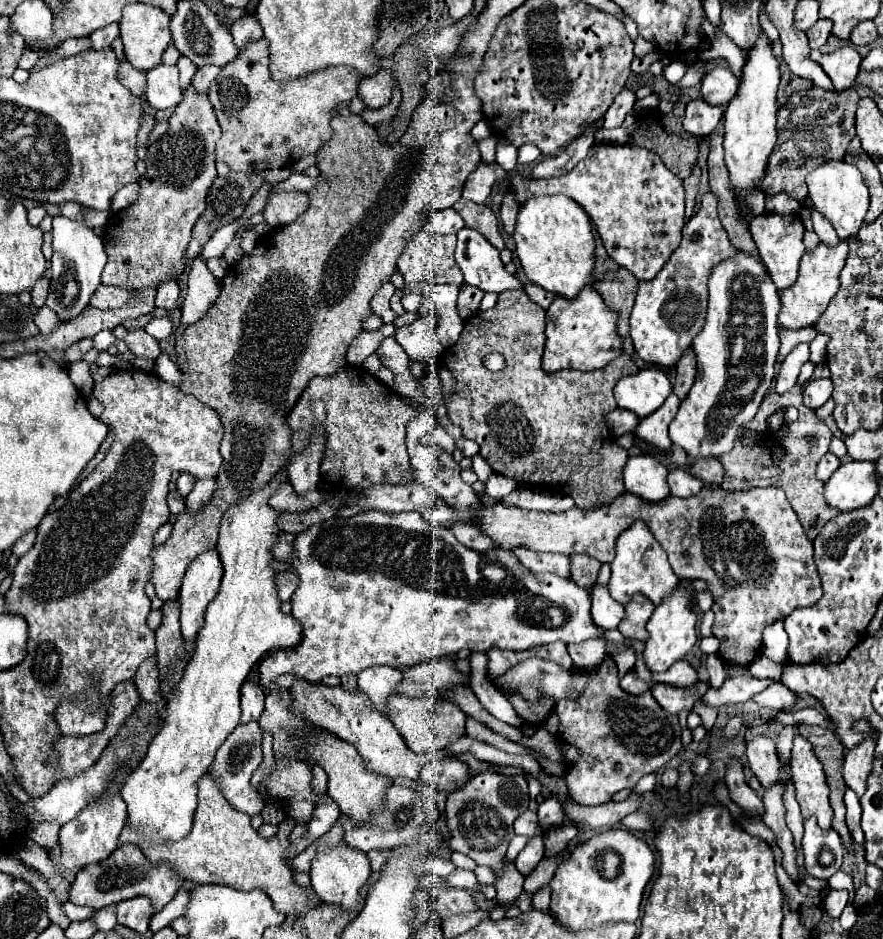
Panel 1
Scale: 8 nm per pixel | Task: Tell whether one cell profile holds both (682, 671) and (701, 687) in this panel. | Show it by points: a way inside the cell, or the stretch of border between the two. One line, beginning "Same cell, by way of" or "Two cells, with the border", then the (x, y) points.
Two cells, with the border (655, 682), (667, 683), (668, 685), (673, 685), (674, 687), (681, 687), (682, 689), (690, 690), (694, 685), (696, 685), (697, 680)

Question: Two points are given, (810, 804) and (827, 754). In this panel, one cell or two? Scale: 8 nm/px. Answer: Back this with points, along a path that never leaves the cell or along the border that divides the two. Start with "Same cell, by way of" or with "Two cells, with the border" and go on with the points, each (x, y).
Two cells, with the border (797, 734), (805, 737), (812, 744), (813, 752), (822, 764), (822, 769), (830, 788), (829, 804), (833, 809), (832, 828)

